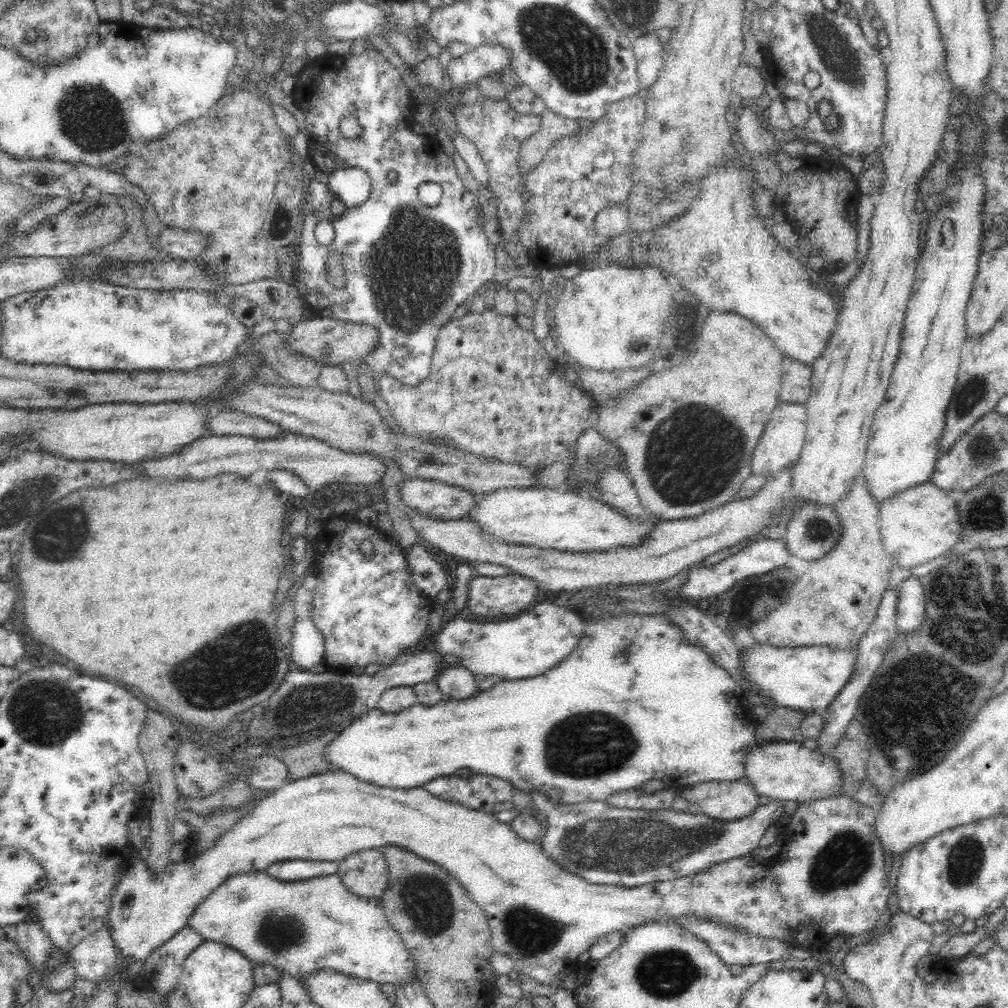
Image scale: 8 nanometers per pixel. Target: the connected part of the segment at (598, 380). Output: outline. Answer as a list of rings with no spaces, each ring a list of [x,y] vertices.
[[[577,367],[582,382],[581,388],[594,400],[607,402],[616,394],[624,392],[638,382],[642,382],[650,371],[646,367],[626,369],[625,371],[600,371],[588,367]]]

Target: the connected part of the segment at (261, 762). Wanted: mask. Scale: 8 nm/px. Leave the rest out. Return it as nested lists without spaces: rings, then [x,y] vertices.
[[[264,755],[247,772],[248,786],[261,791],[276,791],[289,780],[288,767],[277,756]]]

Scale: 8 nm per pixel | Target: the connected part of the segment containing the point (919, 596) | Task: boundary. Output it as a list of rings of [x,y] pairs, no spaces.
[[[911,575],[896,588],[896,622],[900,635],[914,632],[924,622],[926,603],[921,579]]]

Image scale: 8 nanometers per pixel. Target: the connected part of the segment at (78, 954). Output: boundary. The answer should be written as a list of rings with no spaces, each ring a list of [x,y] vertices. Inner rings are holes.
[[[98,930],[70,951],[70,960],[78,978],[96,983],[114,978],[116,952],[111,934],[107,930]]]

